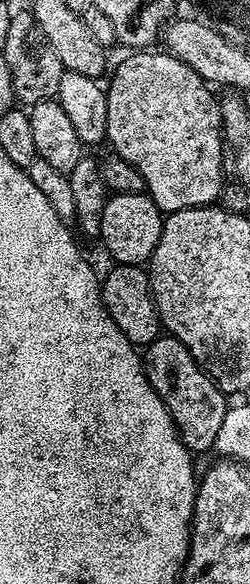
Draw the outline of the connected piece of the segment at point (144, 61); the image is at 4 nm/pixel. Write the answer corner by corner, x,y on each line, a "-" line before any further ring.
138,50
120,61
108,83
106,140
113,151
140,170
146,192
164,214
213,205
224,183
218,100
196,70
165,50
150,51

